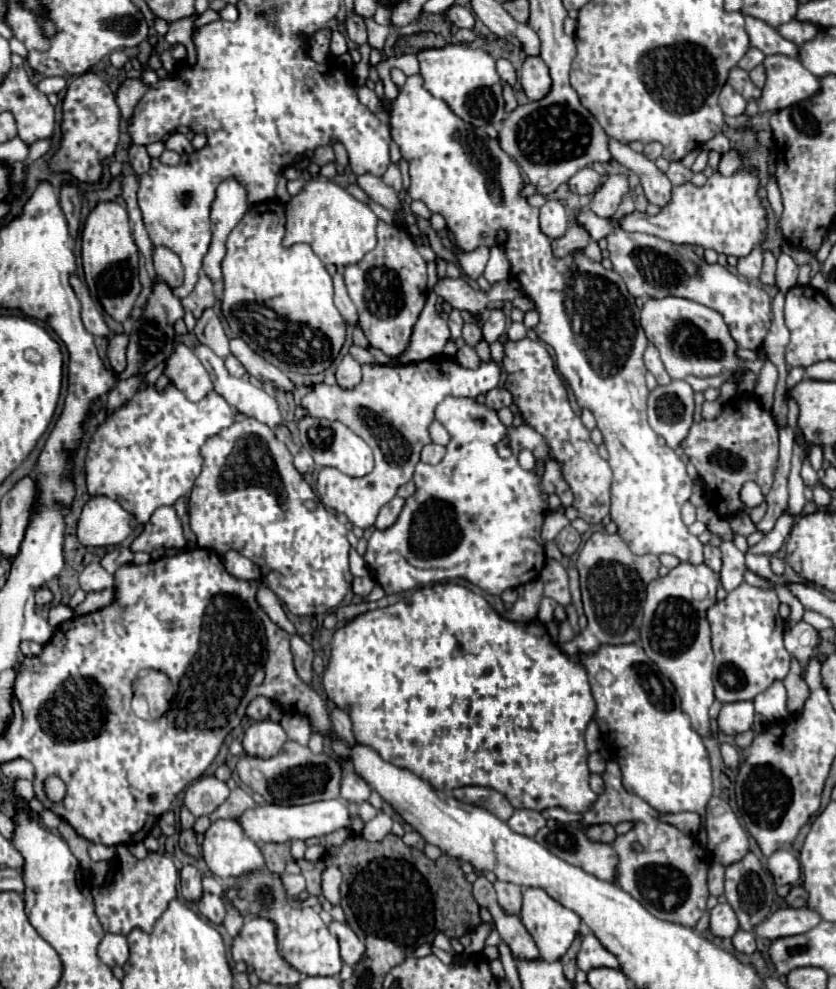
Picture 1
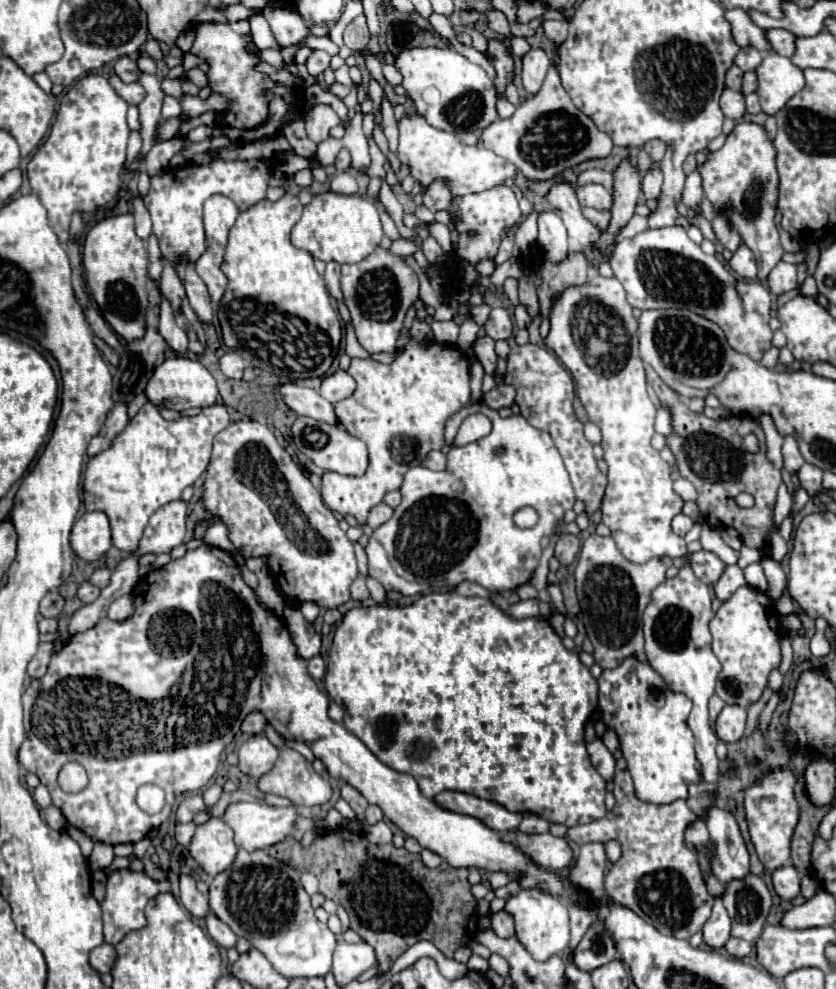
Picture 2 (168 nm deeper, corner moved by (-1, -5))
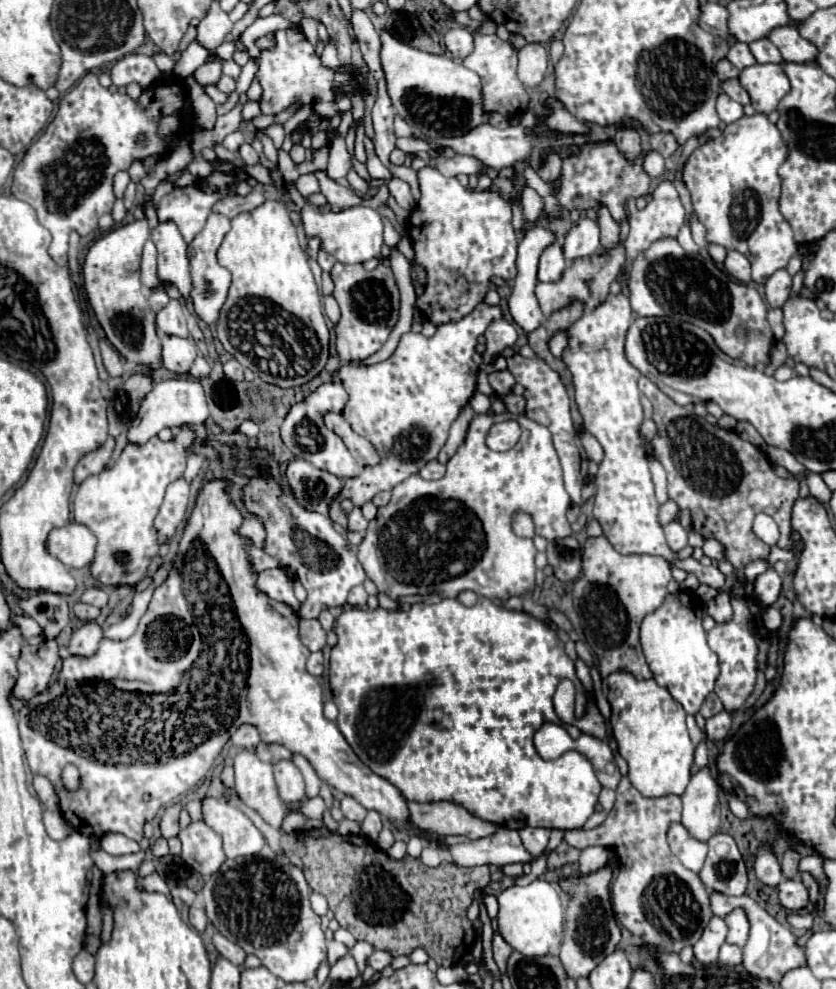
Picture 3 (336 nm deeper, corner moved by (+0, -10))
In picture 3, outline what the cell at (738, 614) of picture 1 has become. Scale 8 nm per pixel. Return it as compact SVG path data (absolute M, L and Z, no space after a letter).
M731 599L733 605L733 619L723 625L715 625L707 633L707 641L711 651L719 657L721 673L715 683L715 693L721 699L725 711L737 711L743 707L745 699L755 687L757 677L757 641L751 631L751 619L759 615L759 605L753 599Z

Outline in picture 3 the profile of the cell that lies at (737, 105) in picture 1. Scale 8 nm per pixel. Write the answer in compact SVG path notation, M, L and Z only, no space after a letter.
M721 93L717 99L717 113L719 113L719 119L729 125L743 117L743 107L733 99L729 99L725 93Z

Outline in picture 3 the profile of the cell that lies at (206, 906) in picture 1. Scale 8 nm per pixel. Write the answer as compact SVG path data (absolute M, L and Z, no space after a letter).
M215 933L215 935L213 935L213 945L215 945L217 951L219 951L225 959L229 959L233 965L237 965L237 967L243 965L247 953L245 953L237 943L231 943L227 937Z

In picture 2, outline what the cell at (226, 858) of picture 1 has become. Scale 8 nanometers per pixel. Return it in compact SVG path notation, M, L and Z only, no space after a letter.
M210 818L206 824L198 826L188 850L208 876L228 870L238 854L234 832L222 818Z

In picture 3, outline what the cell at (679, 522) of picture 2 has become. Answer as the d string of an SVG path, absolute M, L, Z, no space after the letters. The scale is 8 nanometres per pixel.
M671 521L665 527L665 537L667 537L667 543L669 543L671 551L681 551L687 545L687 533L677 521Z

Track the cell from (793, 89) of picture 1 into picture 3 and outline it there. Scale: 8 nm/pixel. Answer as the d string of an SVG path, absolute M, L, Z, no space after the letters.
M751 65L739 73L741 87L749 93L751 105L759 113L771 113L777 103L789 91L787 77L781 65Z

